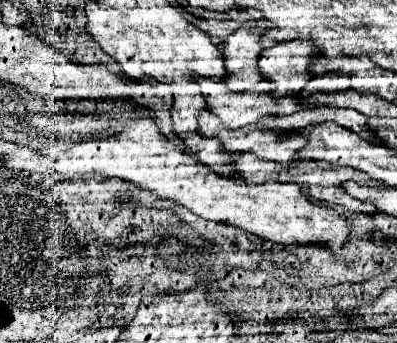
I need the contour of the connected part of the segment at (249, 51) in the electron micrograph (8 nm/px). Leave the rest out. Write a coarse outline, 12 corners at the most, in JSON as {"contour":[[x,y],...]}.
{"contour":[[244,22],[222,48],[230,76],[218,82],[244,92],[260,80],[260,36],[272,22]]}

